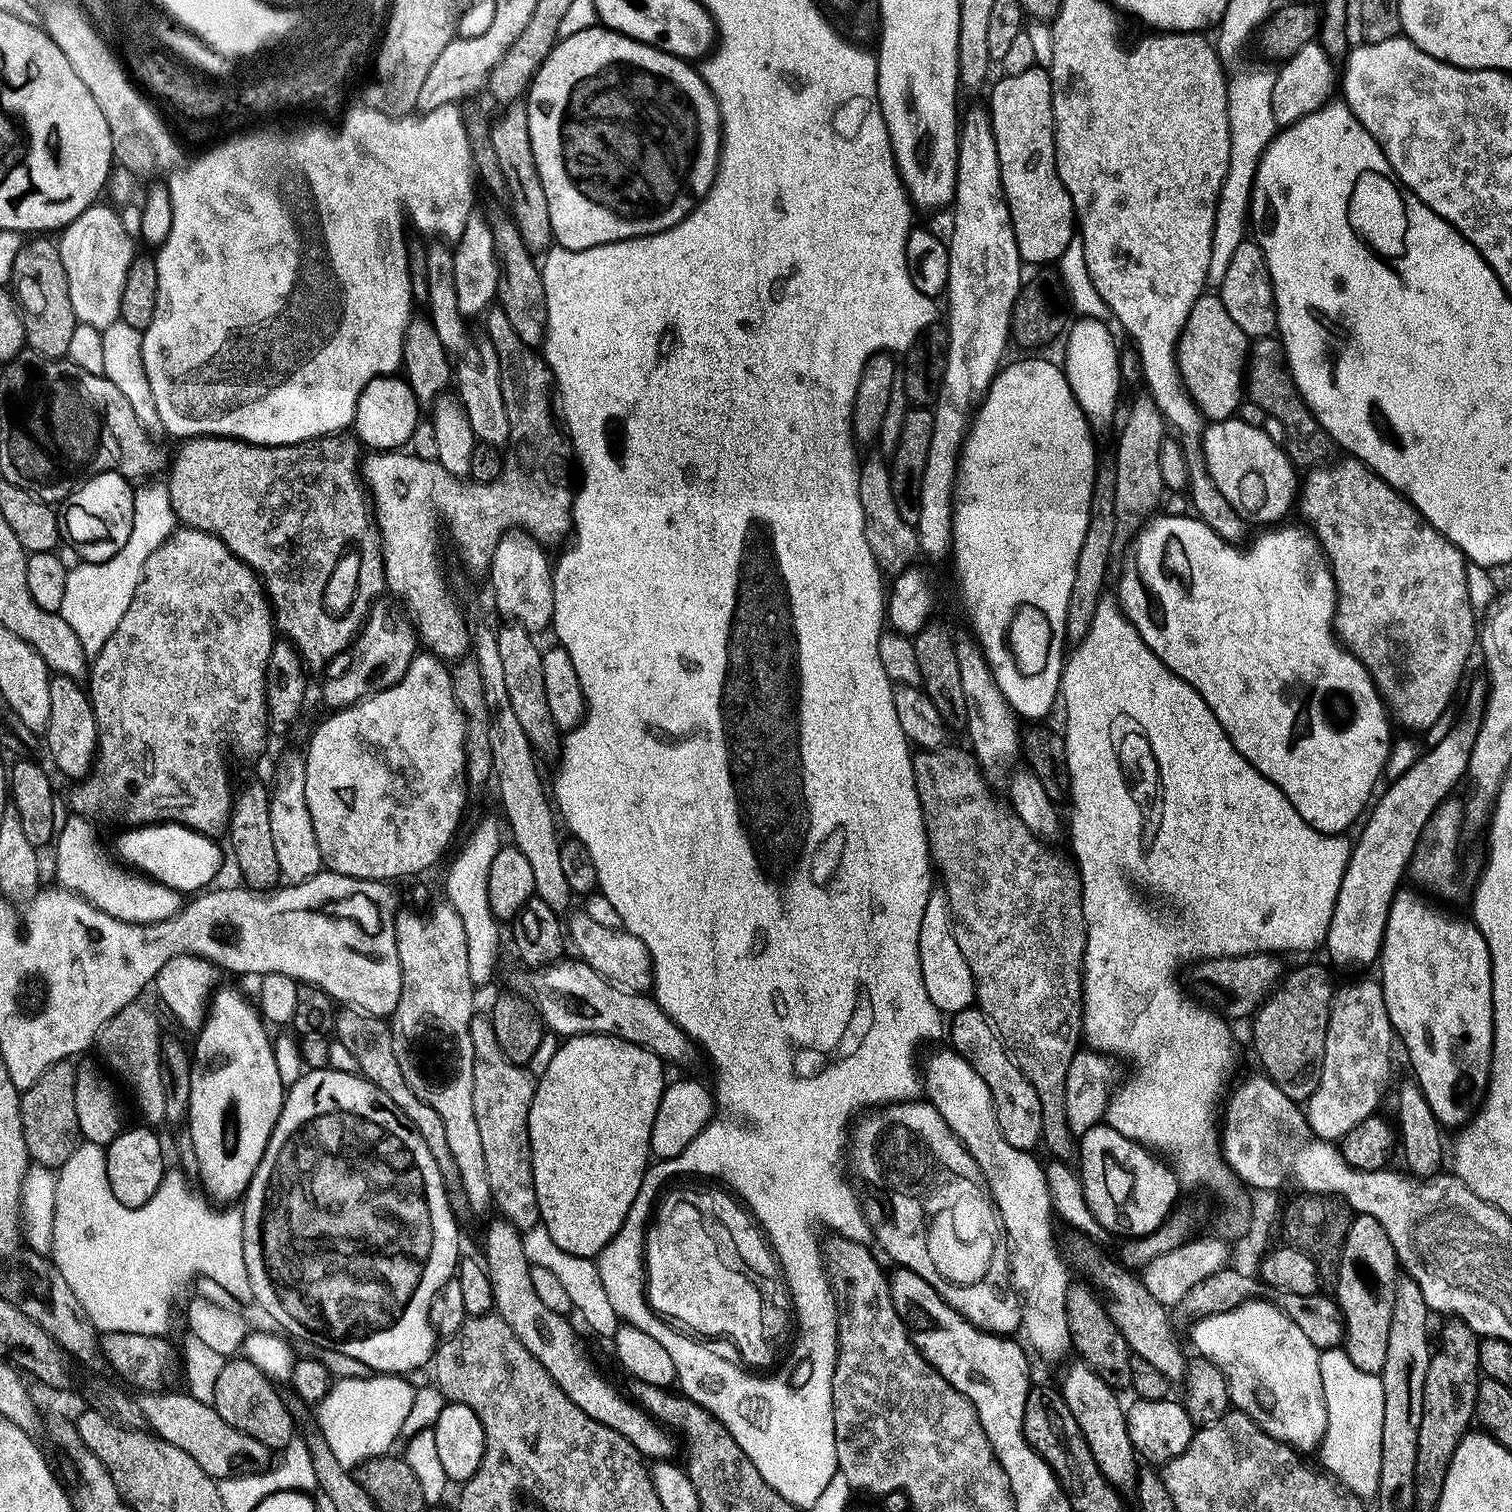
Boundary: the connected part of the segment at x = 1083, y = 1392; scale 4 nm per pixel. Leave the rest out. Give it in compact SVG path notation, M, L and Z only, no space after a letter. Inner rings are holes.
M1076 1362L1069 1370L1062 1395L1066 1406L1070 1406L1070 1414L1074 1414L1074 1422L1078 1422L1078 1430L1082 1430L1090 1446L1090 1454L1094 1454L1094 1462L1105 1480L1120 1490L1124 1490L1127 1484L1129 1487L1138 1475L1138 1453L1130 1442L1126 1408L1123 1403L1120 1405L1120 1400L1116 1397L1119 1395L1083 1362Z

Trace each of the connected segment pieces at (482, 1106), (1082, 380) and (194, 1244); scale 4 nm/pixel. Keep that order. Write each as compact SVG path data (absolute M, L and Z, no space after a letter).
M473 1015L470 1042L474 1046L474 1118L478 1122L478 1135L482 1138L492 1204L503 1219L509 1220L516 1228L527 1230L540 1223L538 1194L534 1194L532 1143L528 1134L528 1114L536 1093L536 1080L527 1067L506 1058L487 1015Z
M1083 318L1067 329L1066 358L1063 365L1064 376L1070 390L1088 419L1089 428L1097 433L1104 432L1116 416L1116 399L1120 396L1122 381L1120 376L1120 355L1116 350L1116 340L1110 329L1100 318Z
M87 1142L77 1144L74 1154L70 1154L70 1158L66 1158L66 1162L58 1169L56 1193L54 1194L54 1242L52 1243L50 1256L55 1263L56 1269L62 1274L62 1278L66 1278L70 1290L74 1290L78 1302L82 1302L88 1321L98 1330L104 1332L133 1332L134 1334L164 1336L165 1329L168 1326L168 1314L172 1310L172 1300L175 1298L178 1289L190 1285L195 1279L194 1284L201 1276L208 1280L214 1280L240 1302L251 1303L253 1301L253 1290L250 1286L249 1271L246 1270L243 1209L238 1206L225 1207L228 1209L224 1211L212 1208L214 1206L207 1197L204 1197L201 1193L198 1193L199 1195L193 1194L185 1174L178 1168L172 1168L172 1166L165 1169L163 1180L159 1184L154 1198L150 1198L150 1202L146 1202L141 1208L122 1206L122 1202L118 1202L118 1198L114 1198L114 1190L110 1190L110 1182L106 1178L104 1153L105 1149L101 1145Z

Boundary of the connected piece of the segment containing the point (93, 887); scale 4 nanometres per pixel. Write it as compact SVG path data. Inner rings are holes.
M73 812L61 823L53 844L37 849L38 872L41 881L54 881L59 887L77 892L93 907L111 917L131 924L150 924L162 921L181 911L183 897L173 888L152 881L142 874L131 874L131 869L118 866L96 841L97 825L79 812ZM54 876L55 880L50 880Z

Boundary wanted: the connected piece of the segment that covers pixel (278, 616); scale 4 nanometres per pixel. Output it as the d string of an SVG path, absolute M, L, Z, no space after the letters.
M333 434L331 436L319 436L313 440L303 440L297 444L274 444L269 446L266 444L247 444L245 440L234 440L222 436L193 436L185 439L181 444L184 445L177 450L176 456L174 452L174 459L170 464L172 477L166 480L166 487L176 511L177 521L189 528L201 528L203 532L208 532L211 536L217 536L239 560L252 567L253 572L260 577L270 599L275 627L279 631L281 628L285 632L283 635L291 641L299 655L308 664L310 662L314 667L320 668L327 660L334 659L339 652L346 651L348 644L353 643L354 637L348 632L348 624L336 624L334 620L324 616L324 610L320 608L320 590L322 590L322 582L324 582L330 566L338 568L338 570L340 568L350 568L350 564L346 562L348 558L364 558L364 546L356 546L356 540L364 532L366 524L374 524L374 516L370 511L370 500L366 495L361 473L358 471L358 465L362 460L362 445L359 439L352 434Z

